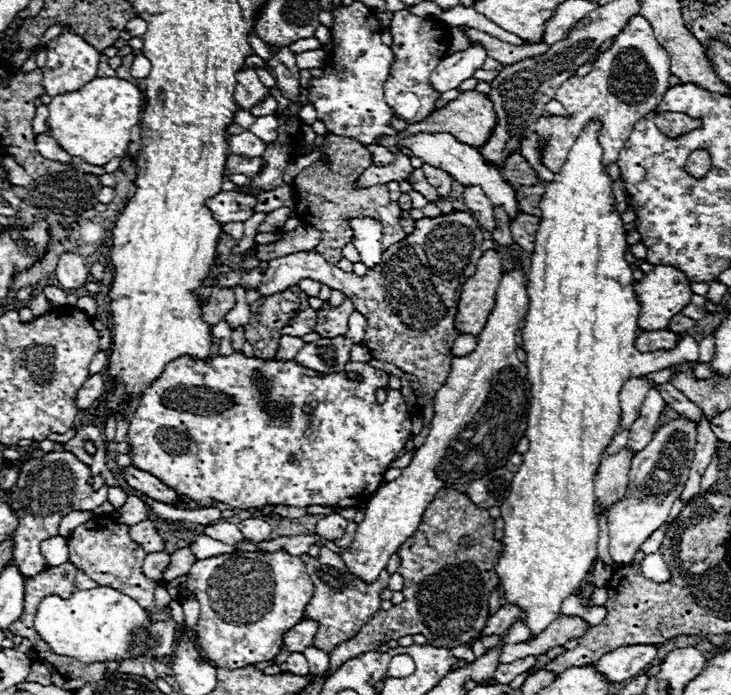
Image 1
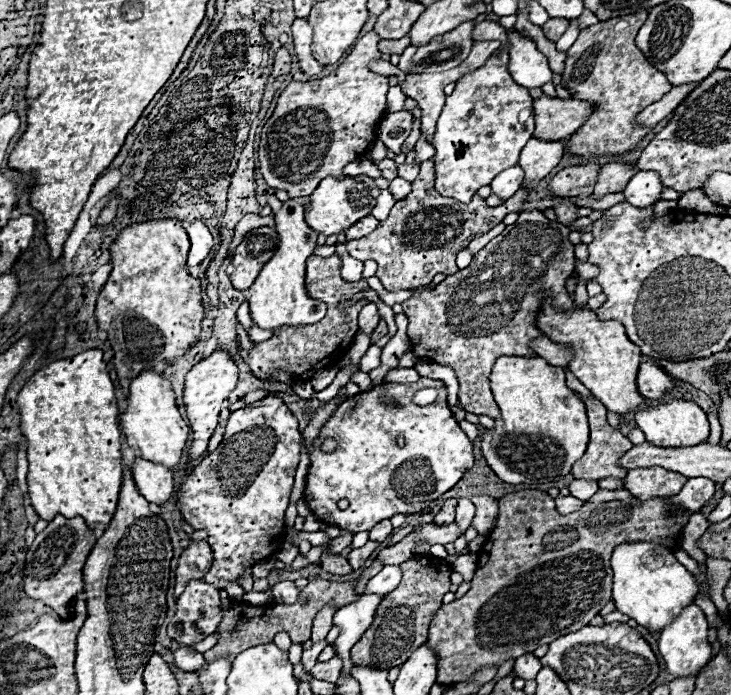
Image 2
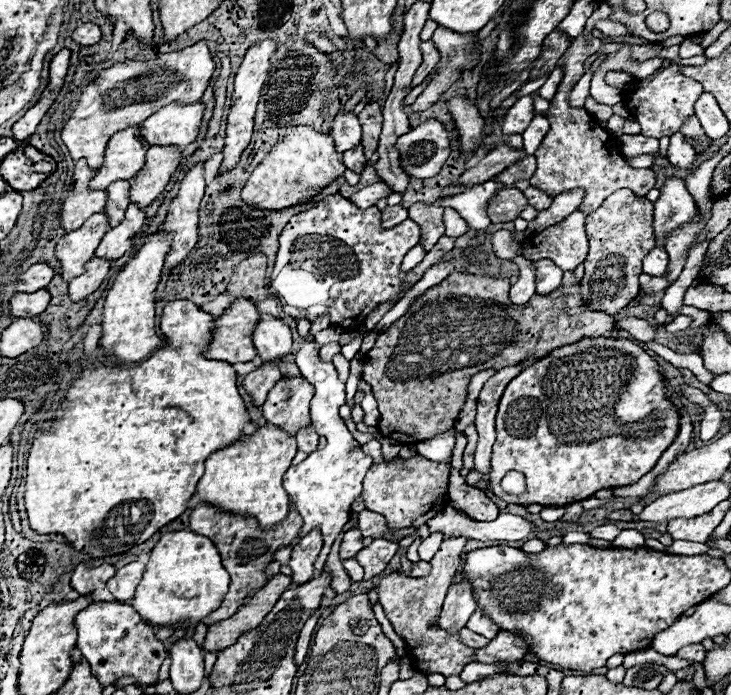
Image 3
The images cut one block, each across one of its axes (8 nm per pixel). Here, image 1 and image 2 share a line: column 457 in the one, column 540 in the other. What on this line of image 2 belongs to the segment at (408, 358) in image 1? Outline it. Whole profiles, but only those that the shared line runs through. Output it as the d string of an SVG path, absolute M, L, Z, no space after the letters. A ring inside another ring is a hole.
M524 210L520 212L516 224L510 224L504 228L502 234L498 234L496 238L492 238L472 260L472 264L464 270L458 270L456 274L452 276L446 276L444 282L440 282L438 286L434 288L420 288L412 294L410 300L402 302L402 308L404 308L404 314L408 316L408 338L414 342L414 354L418 358L426 358L426 360L432 360L432 362L438 362L438 364L448 364L454 368L458 380L460 380L460 392L458 392L458 400L460 404L464 406L466 412L472 412L472 414L482 414L482 416L490 416L490 418L500 418L500 410L498 410L498 404L494 402L492 398L492 390L490 390L490 372L492 372L492 366L494 366L494 360L498 360L500 356L536 356L530 348L530 342L544 336L538 326L536 326L536 318L540 314L540 306L544 304L546 298L550 298L550 304L558 310L558 312L572 312L574 308L574 302L566 290L566 280L572 276L572 270L574 270L574 244L568 240L568 234L570 230L560 224L560 222L554 222L554 220L548 220L540 210Z

